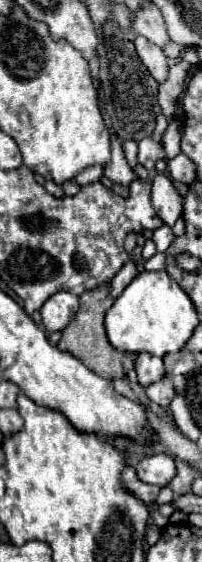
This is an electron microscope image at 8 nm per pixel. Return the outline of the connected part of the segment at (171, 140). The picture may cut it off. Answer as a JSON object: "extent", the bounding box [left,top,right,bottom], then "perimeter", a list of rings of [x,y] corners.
{"extent":[163,122,181,160],"perimeter":[[[171,122],[169,128],[167,128],[167,132],[165,132],[165,136],[163,136],[163,148],[165,148],[167,160],[175,158],[181,152],[179,142],[181,142],[181,126],[175,124],[175,122]]]}

